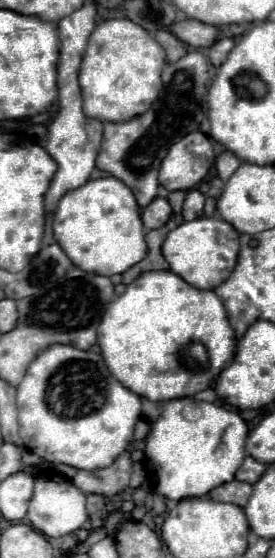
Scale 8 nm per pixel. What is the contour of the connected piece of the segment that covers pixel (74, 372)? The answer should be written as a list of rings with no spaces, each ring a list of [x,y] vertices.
[[[54,344],[38,354],[18,386],[18,422],[20,438],[28,450],[46,462],[68,464],[80,470],[98,470],[110,466],[132,442],[134,426],[142,414],[140,396],[122,386],[106,368],[98,352],[80,352],[74,346]]]

